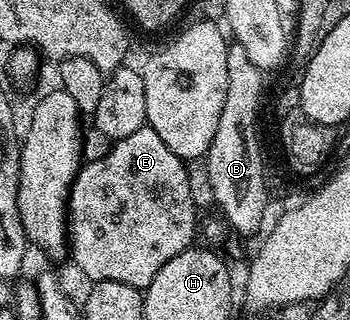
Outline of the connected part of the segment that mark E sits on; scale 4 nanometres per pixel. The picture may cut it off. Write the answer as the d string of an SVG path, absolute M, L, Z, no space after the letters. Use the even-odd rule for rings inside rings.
M144 127L140 131L132 131L132 135L127 137L117 138L103 158L87 161L81 166L75 176L75 181L70 185L68 194L68 253L71 258L74 256L75 267L87 277L87 282L128 283L144 291L150 286L152 279L156 279L156 271L160 271L160 267L164 267L168 259L176 259L180 251L189 249L195 244L194 232L197 229L199 232L200 221L198 225L198 213L194 210L194 193L190 190L190 177L186 174L186 169L188 169L187 162L177 157L164 143L164 139L160 139L160 135L156 135L156 131L149 127Z

